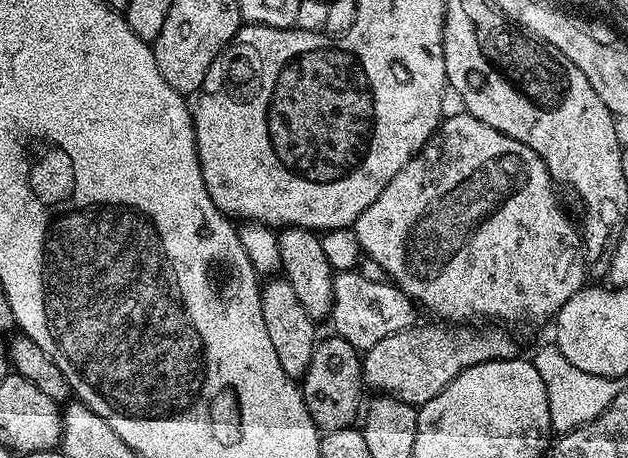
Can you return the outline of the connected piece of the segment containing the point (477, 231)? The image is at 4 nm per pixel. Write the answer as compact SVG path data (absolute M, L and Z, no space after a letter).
M471 115L456 116L455 118L444 118L437 126L437 131L433 133L433 137L421 147L421 151L407 162L407 166L403 166L403 170L399 170L399 174L395 174L395 178L391 178L391 182L387 182L387 186L383 190L383 194L379 194L379 198L375 198L375 202L371 202L371 206L367 206L367 210L363 210L363 214L359 214L357 223L357 237L361 243L361 251L364 255L375 258L375 262L379 262L379 266L383 266L386 277L392 283L400 288L403 294L407 294L414 305L426 308L430 312L430 317L436 318L441 322L481 322L486 316L486 321L500 322L505 326L513 326L509 324L545 324L550 323L551 318L556 317L557 312L563 306L563 302L567 302L567 298L571 298L571 294L575 294L580 288L586 287L587 280L585 280L585 260L587 261L586 253L583 251L583 241L578 225L572 224L571 221L565 217L565 212L561 209L561 204L557 201L558 189L555 187L555 181L550 176L547 166L543 162L543 158L539 158L539 154L535 154L535 150L531 150L531 146L523 146L523 142L515 142L515 138L507 138L507 134L503 134L499 130L495 130L495 126L487 126L487 122L479 122L479 118Z

